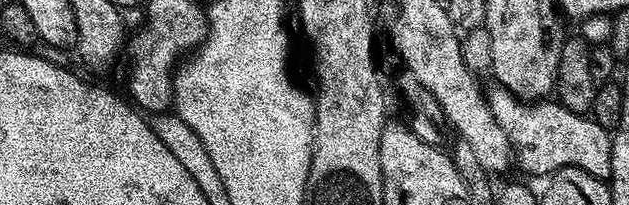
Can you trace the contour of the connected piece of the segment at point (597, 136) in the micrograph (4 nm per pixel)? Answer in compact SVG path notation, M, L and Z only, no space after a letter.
M500 85L488 88L487 100L495 121L499 123L499 129L503 129L503 133L509 138L516 166L521 166L527 174L548 177L564 167L578 167L597 179L608 180L612 176L613 141L610 132L603 125L596 123L588 114L567 109L559 101L522 101L506 87Z

